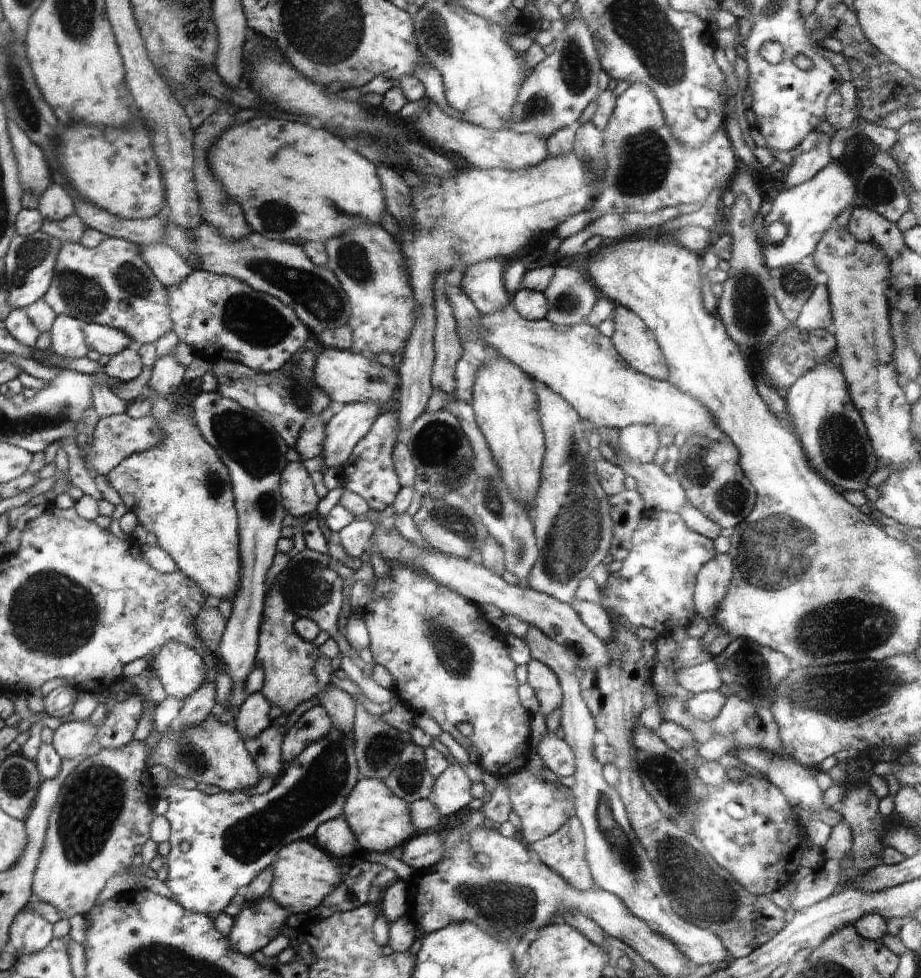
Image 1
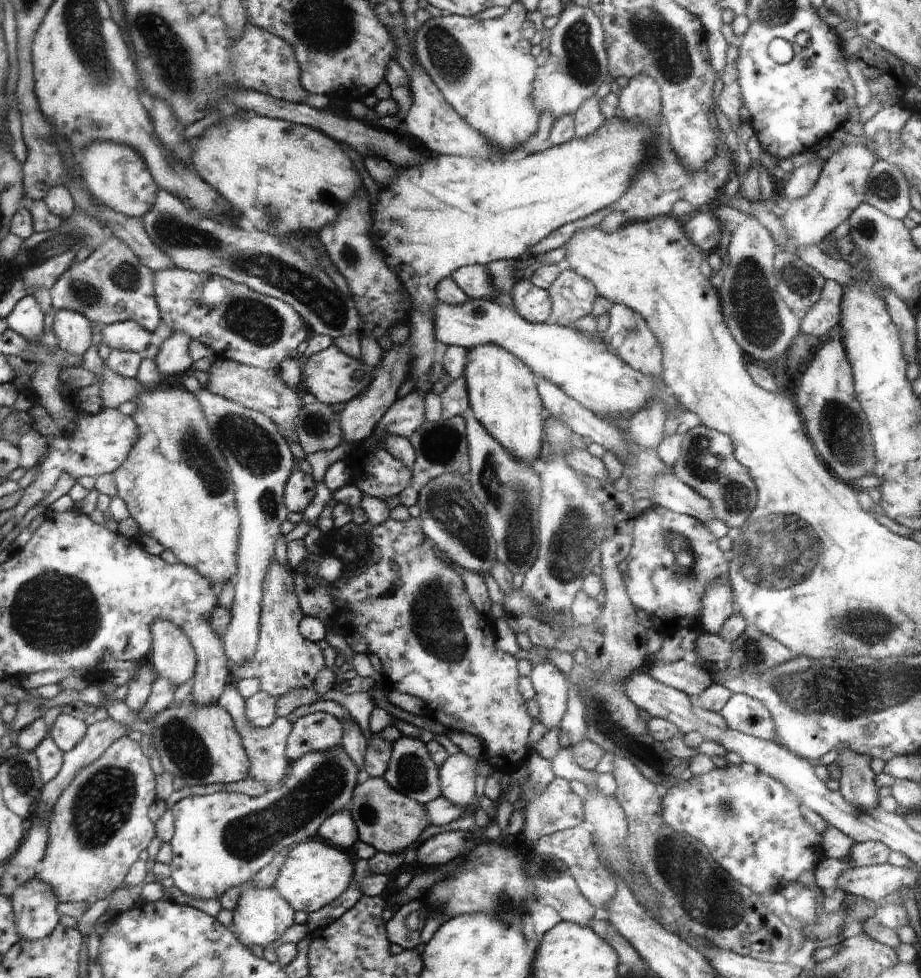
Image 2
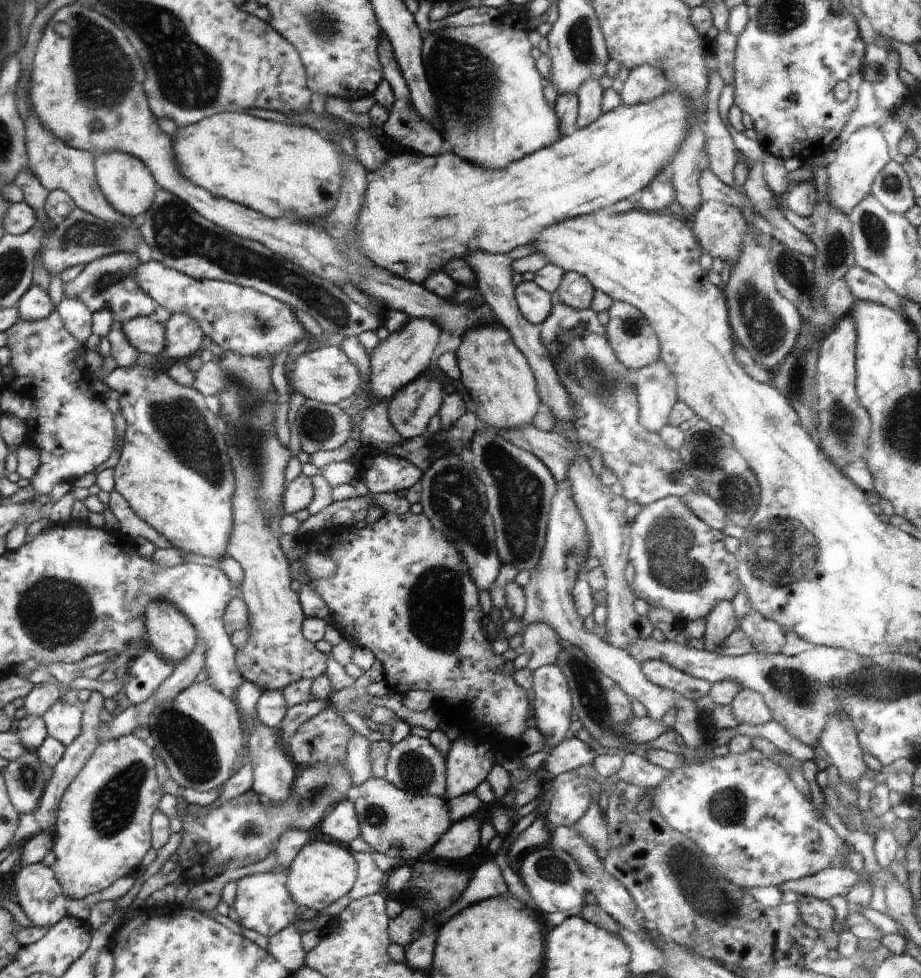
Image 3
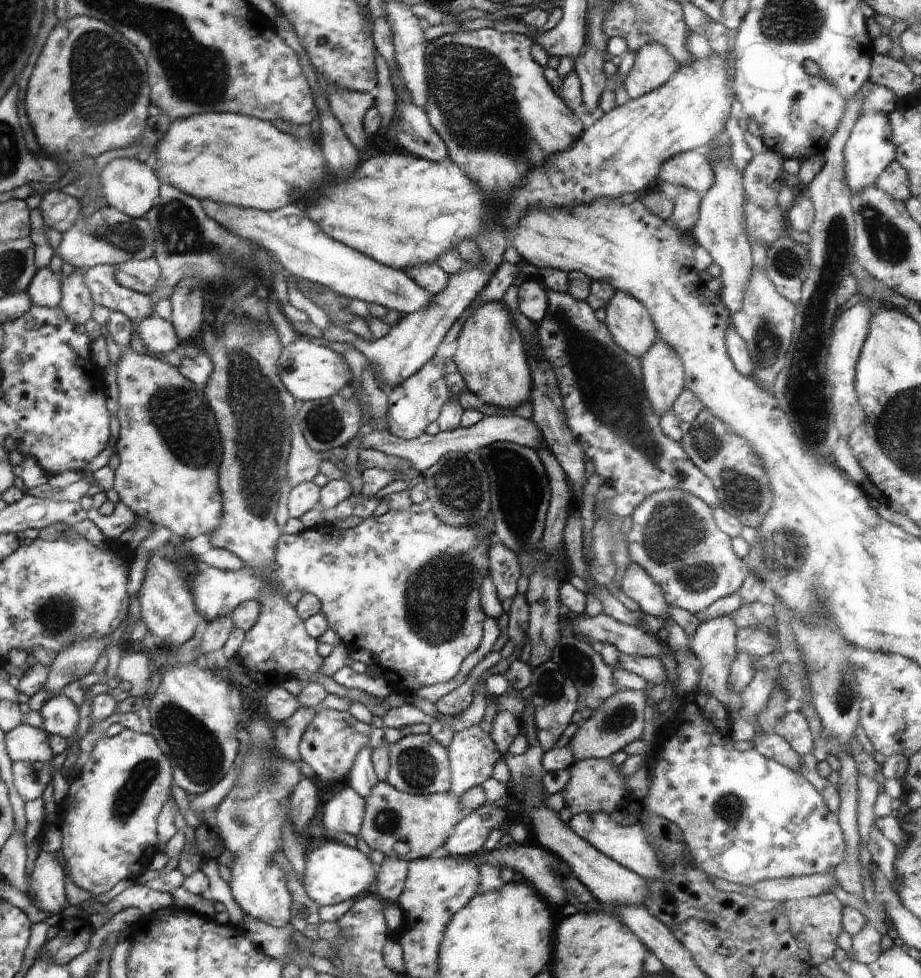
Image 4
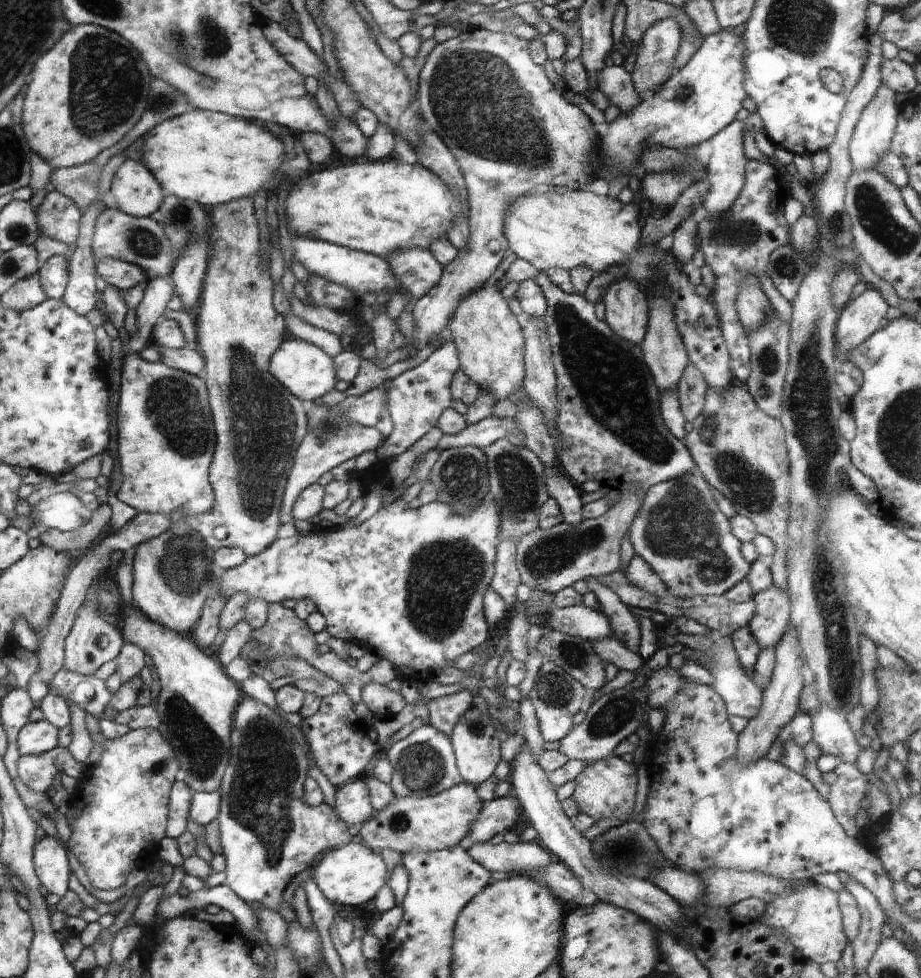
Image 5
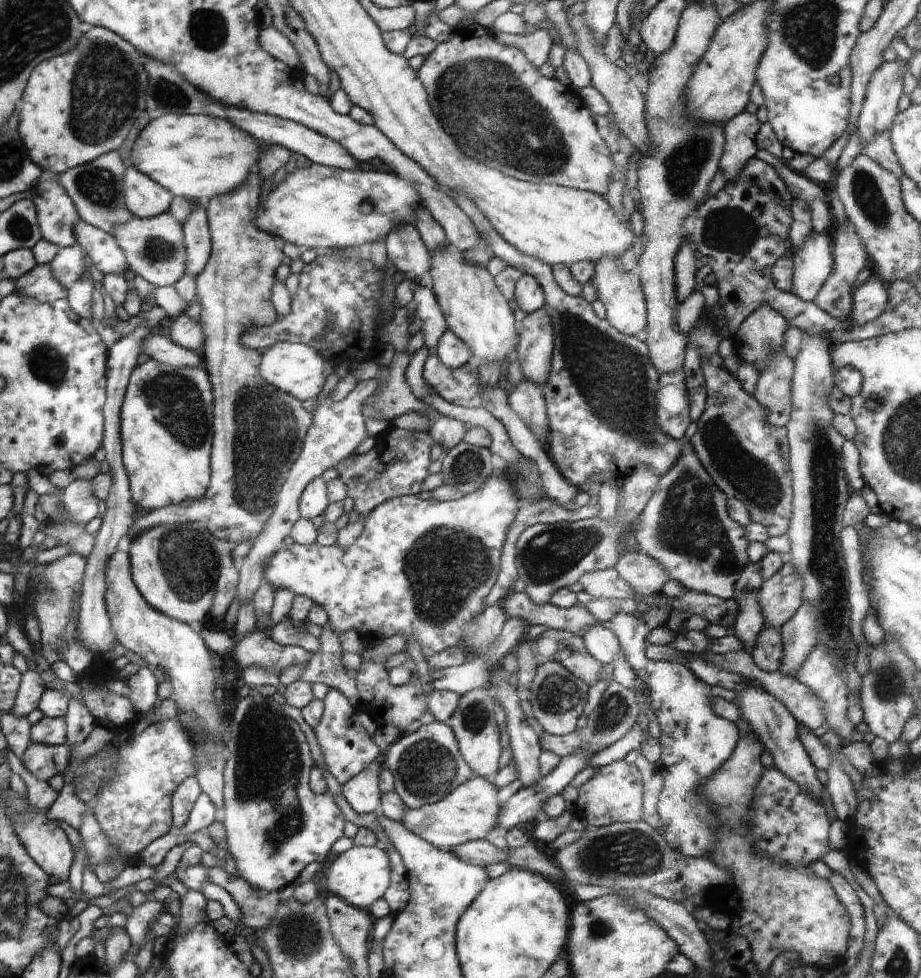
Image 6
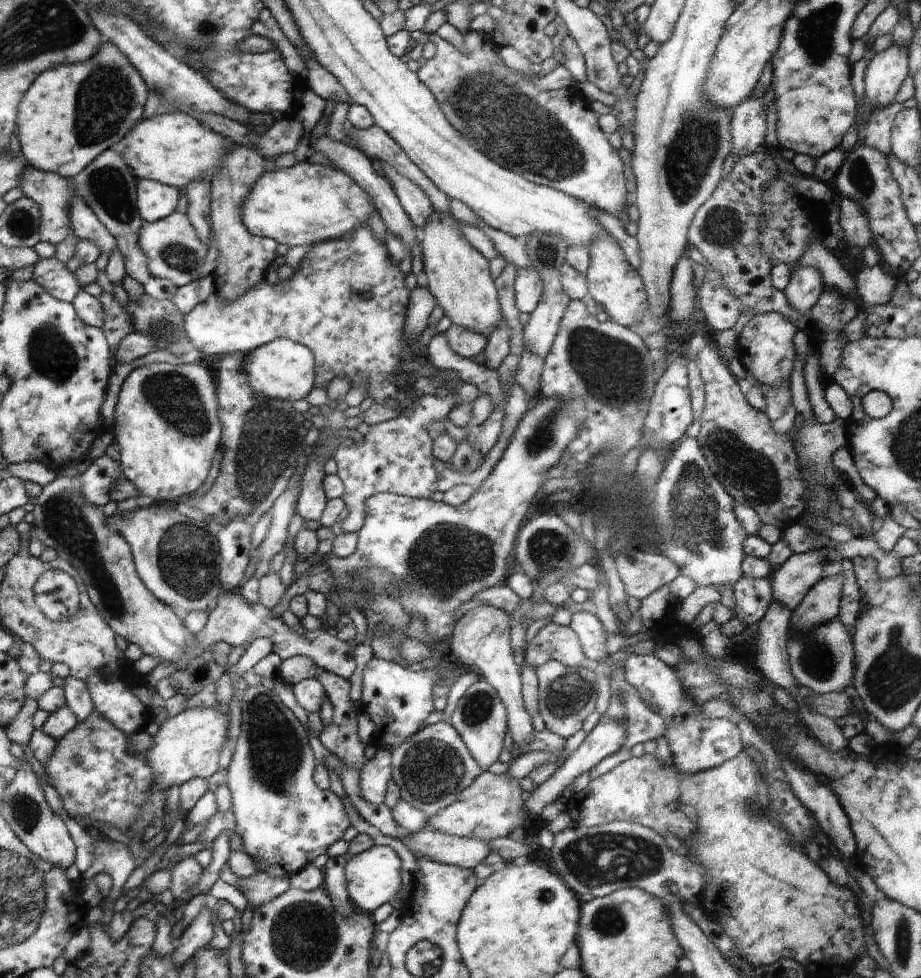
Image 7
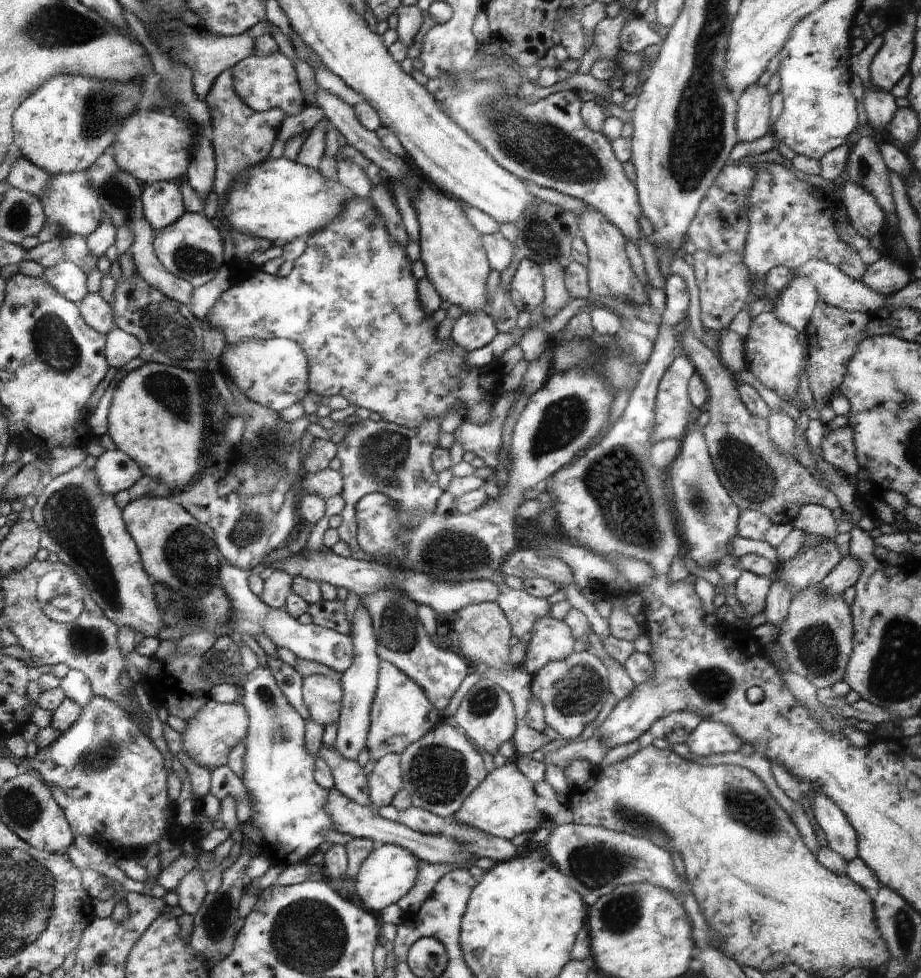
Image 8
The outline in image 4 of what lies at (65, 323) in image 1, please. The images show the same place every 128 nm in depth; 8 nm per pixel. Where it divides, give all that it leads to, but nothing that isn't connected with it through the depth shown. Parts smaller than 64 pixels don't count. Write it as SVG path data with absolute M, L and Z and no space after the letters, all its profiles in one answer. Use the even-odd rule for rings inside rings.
M76 269L70 277L61 282L61 302L59 308L78 325L85 326L91 320L95 305L88 288L82 281L84 270Z

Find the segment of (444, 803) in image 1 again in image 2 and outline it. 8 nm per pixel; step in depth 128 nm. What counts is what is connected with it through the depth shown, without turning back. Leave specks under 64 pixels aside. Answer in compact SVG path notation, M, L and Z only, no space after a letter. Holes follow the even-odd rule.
M462 751L449 755L439 767L441 796L456 806L473 803L480 762Z

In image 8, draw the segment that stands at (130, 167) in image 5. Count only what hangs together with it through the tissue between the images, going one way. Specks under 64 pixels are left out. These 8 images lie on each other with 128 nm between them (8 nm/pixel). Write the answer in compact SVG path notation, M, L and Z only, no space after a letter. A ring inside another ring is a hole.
M153 182L143 186L141 201L144 216L155 232L174 224L186 212L181 188L174 182Z

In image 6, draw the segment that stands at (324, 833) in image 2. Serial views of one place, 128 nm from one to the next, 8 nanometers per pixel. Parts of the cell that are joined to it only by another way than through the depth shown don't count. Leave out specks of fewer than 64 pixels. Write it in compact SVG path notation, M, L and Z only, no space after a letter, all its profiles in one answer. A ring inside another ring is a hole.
M374 760L368 768L364 768L360 774L356 774L354 778L343 784L342 794L346 802L359 815L378 812L382 798L378 778L380 778L383 767L382 761Z

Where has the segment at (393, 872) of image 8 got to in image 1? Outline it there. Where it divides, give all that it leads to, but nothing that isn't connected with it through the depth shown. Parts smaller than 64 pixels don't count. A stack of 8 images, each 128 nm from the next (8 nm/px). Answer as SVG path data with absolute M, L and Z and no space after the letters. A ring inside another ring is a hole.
M308 840L284 844L271 865L270 894L278 905L285 909L289 916L309 913L315 910L330 892L333 892L342 880L336 860L322 852Z

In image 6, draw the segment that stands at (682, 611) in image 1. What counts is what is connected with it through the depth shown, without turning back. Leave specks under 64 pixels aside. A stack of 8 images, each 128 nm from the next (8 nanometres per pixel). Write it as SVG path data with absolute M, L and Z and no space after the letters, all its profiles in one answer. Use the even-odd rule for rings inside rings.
M692 448L682 449L682 456L677 458L676 464L659 477L654 494L631 529L636 540L635 548L656 560L668 572L668 578L680 582L688 591L734 599L736 581L750 562L747 553L749 542L744 536L745 527L730 518L727 499L698 460L696 452Z

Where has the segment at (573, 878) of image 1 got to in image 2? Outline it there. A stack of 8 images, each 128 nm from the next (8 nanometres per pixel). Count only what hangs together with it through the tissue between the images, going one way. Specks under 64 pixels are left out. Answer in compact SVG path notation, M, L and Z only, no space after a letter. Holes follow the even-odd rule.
M582 825L543 836L530 846L535 855L556 856L558 860L562 860L562 864L568 868L570 876L576 880L580 892L584 894L586 900L595 908L596 912L603 911L610 904L610 900L616 894L618 883L615 882L608 868L600 863L593 836Z

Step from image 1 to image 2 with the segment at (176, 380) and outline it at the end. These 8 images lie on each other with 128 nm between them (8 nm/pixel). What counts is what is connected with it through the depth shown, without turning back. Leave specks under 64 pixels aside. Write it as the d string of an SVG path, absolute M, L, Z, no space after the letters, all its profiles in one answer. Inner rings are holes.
M176 330L166 340L158 342L159 350L154 359L156 368L162 377L178 376L192 368L193 361L188 348L191 341L190 336Z

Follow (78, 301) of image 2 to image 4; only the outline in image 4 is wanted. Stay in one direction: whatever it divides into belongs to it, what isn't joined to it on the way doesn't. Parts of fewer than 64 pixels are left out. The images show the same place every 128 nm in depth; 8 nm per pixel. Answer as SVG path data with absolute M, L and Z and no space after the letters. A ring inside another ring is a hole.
M104 263L94 266L84 272L82 281L95 306L124 314L134 326L155 313L153 301L148 295L121 286L116 265Z

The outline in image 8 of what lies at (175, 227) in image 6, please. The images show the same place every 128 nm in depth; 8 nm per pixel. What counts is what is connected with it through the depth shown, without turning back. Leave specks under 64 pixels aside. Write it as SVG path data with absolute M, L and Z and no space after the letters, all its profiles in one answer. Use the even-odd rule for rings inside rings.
M188 211L182 214L182 218L178 218L174 224L157 231L153 242L154 252L164 268L170 274L188 281L196 288L208 284L218 274L219 267L226 264L224 261L225 244L225 239L206 215Z

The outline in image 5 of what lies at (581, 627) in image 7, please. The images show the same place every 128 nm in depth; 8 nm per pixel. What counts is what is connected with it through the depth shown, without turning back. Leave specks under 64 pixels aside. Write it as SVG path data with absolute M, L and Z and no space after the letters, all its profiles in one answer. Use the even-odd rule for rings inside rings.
M601 639L592 644L596 644L594 650L604 664L611 662L620 671L629 671L632 674L645 670L646 660L639 653L631 652L618 639Z

